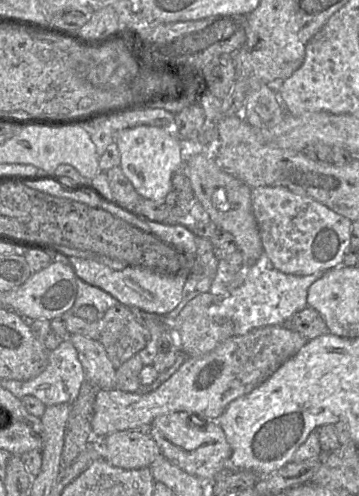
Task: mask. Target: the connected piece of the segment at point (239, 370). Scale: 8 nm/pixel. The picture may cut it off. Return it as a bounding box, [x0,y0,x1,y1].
[92,325,308,439]

